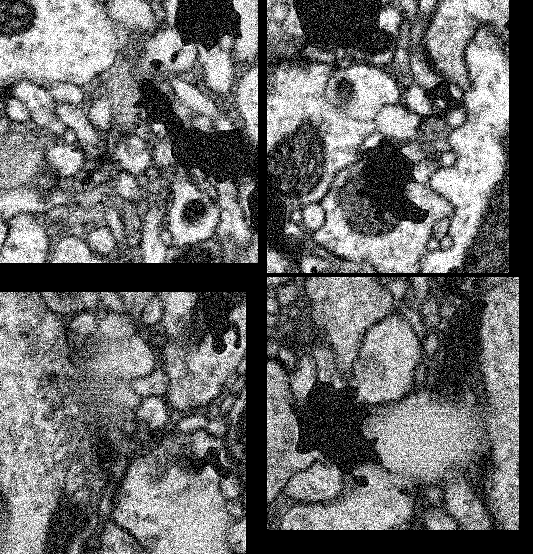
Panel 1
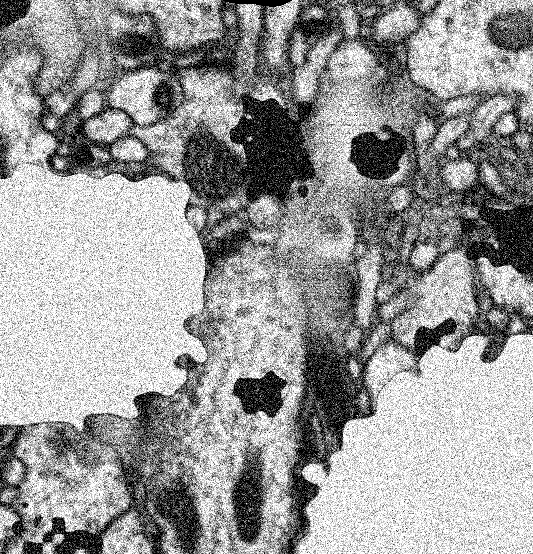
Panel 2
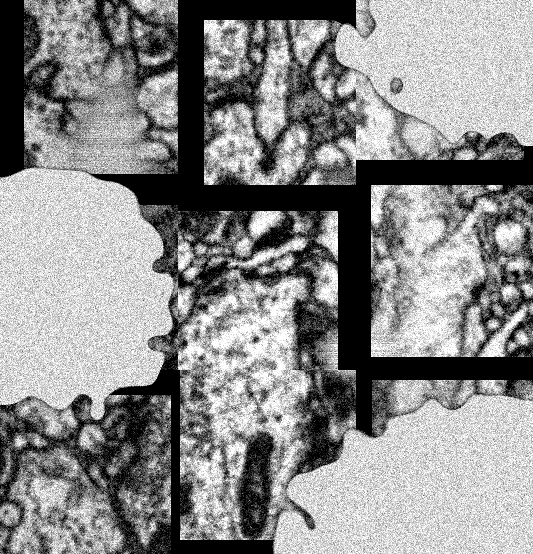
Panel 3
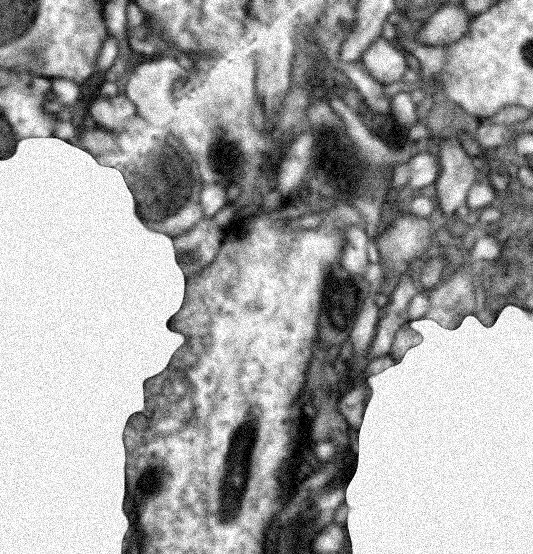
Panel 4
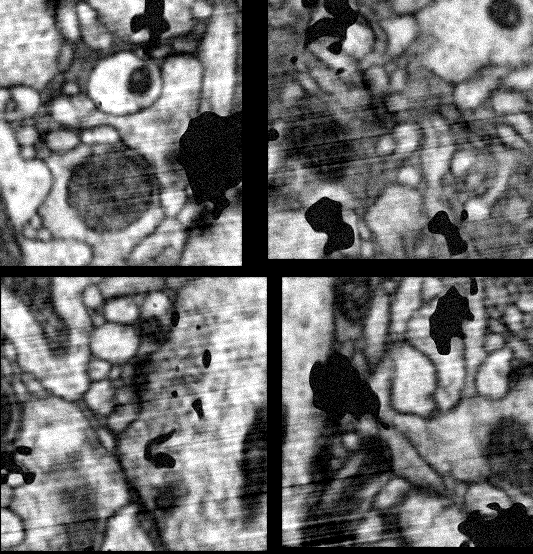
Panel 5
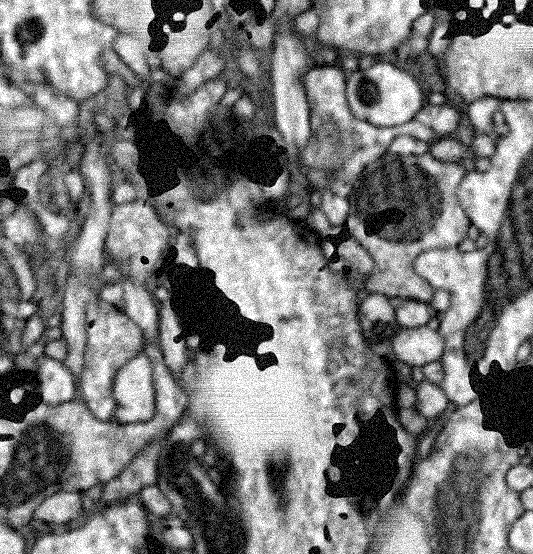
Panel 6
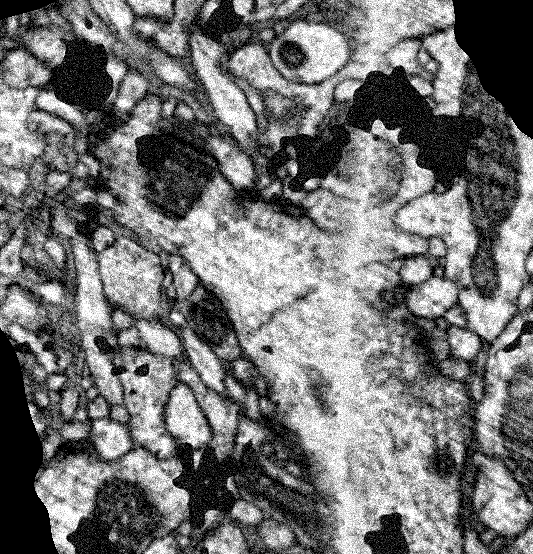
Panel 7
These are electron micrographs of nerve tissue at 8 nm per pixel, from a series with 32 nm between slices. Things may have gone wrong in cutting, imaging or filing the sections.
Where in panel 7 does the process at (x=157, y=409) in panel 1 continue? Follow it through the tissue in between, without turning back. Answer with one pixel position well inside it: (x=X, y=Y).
(x=462, y=344)

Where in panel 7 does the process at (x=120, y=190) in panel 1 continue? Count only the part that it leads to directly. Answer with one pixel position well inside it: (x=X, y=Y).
(x=102, y=238)

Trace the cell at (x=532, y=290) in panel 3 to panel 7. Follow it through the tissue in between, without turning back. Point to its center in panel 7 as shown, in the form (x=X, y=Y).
(x=56, y=382)

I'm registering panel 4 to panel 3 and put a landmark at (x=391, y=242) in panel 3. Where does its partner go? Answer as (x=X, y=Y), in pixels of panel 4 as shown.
(x=381, y=247)

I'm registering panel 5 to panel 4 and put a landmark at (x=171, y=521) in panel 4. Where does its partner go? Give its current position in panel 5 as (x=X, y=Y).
(x=193, y=535)

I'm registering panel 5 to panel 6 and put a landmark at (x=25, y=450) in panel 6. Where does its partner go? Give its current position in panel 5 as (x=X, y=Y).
(x=522, y=442)

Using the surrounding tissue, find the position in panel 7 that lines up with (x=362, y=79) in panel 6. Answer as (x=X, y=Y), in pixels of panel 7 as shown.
(x=283, y=45)

